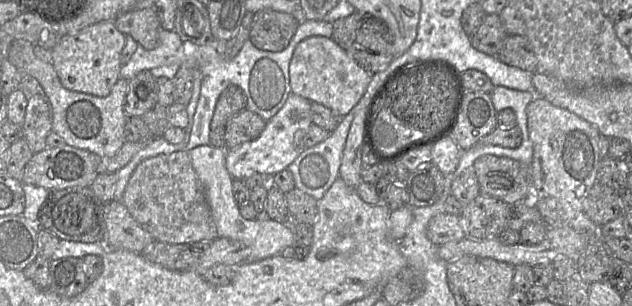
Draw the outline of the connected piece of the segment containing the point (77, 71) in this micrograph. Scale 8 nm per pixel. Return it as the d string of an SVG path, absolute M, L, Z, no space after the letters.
M101 21L76 34L61 36L48 53L48 59L65 88L106 97L120 78L121 54L125 43L126 35L117 29L114 21Z

